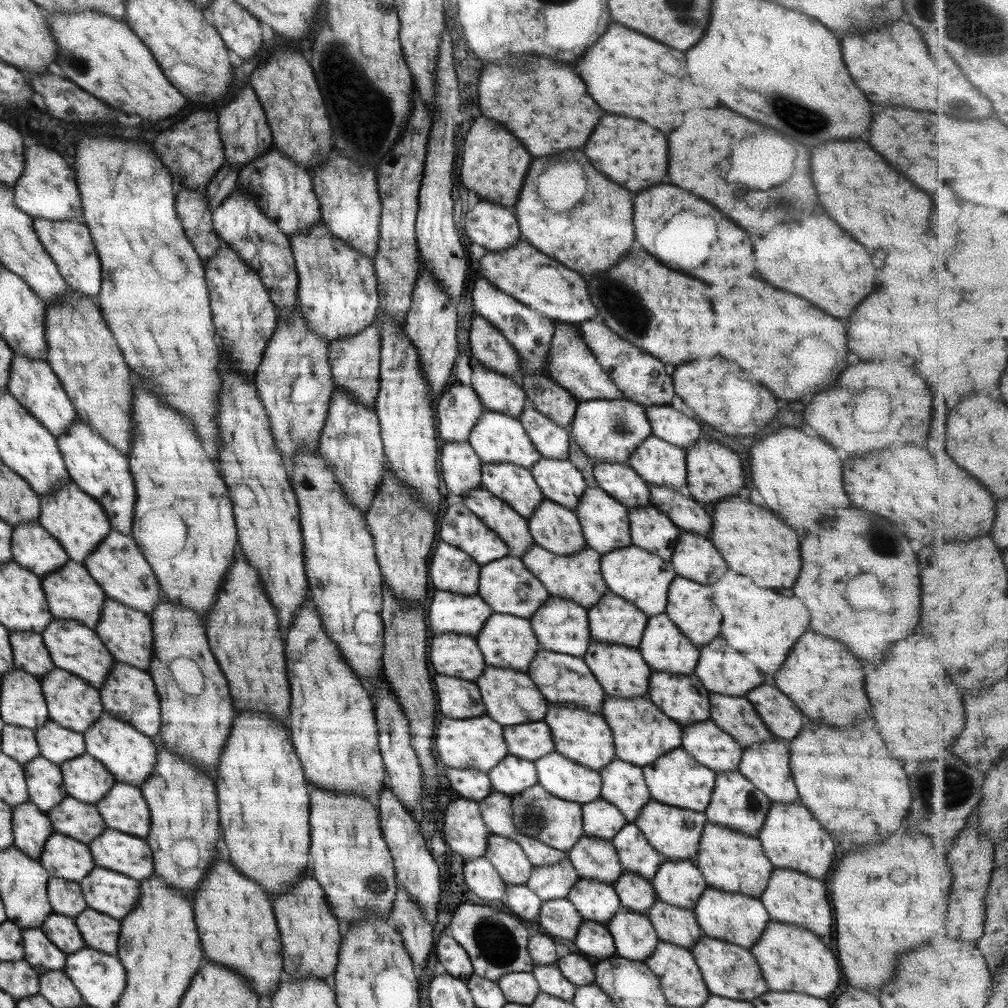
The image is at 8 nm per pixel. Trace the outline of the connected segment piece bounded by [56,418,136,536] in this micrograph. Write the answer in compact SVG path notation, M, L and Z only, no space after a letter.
M76 418L68 430L56 438L56 443L71 482L101 505L107 515L110 530L125 536L131 535L136 496L127 457L107 444L80 418Z

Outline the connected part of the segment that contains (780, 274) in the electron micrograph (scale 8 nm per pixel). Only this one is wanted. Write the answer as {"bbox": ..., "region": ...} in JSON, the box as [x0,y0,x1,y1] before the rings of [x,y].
{"bbox":[753,214,875,318],"region":[[[811,214],[793,224],[781,224],[753,244],[755,268],[769,284],[801,296],[835,318],[847,318],[873,290],[875,268],[869,254],[843,234],[825,214]]]}

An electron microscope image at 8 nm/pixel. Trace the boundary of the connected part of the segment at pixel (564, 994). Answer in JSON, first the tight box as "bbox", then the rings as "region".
{"bbox":[531,964,576,1002],"region":[[[555,964],[547,966],[534,966],[531,974],[534,976],[538,989],[549,996],[570,1002],[576,986],[563,978]]]}

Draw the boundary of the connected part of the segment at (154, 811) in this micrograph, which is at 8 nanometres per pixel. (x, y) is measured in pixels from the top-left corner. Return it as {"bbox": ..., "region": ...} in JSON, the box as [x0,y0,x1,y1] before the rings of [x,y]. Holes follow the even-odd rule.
{"bbox":[139,740,221,896],"region":[[[156,740],[156,763],[153,765],[150,777],[139,786],[141,794],[147,803],[150,814],[149,833],[144,841],[150,848],[152,856],[152,872],[167,886],[175,888],[180,894],[191,896],[202,880],[215,858],[215,852],[220,849],[221,833],[217,826],[217,801],[215,798],[213,775],[209,776],[204,770],[195,768],[176,754],[171,754]],[[179,838],[189,838],[199,848],[199,862],[195,868],[185,870],[179,868],[171,856],[169,848]]]}

